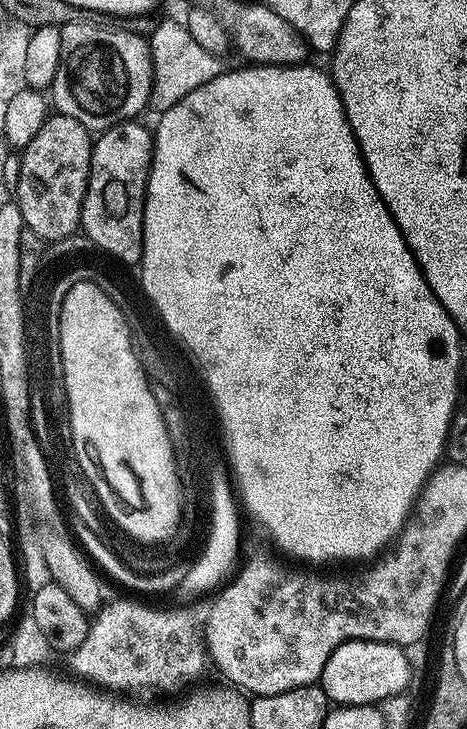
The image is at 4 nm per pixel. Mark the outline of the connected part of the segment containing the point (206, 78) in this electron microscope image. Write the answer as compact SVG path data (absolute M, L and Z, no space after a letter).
M164 18L160 25L150 35L152 45L152 99L151 111L159 114L170 110L170 106L178 106L186 94L198 90L198 86L206 86L214 78L225 71L226 64L221 57L216 56L206 46L200 46L184 24Z

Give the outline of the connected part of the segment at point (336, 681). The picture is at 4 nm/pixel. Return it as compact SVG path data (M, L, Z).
M347 640L345 644L338 646L338 650L334 650L334 654L330 654L318 684L324 689L324 693L328 695L333 705L370 704L376 706L390 699L392 695L403 693L412 675L414 675L414 669L408 664L407 654L401 645L373 640Z

